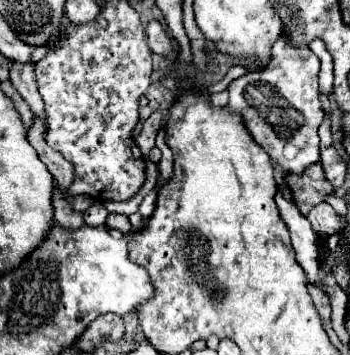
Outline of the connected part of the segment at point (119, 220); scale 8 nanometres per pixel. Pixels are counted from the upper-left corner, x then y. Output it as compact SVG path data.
M110 214L108 220L106 220L106 226L108 226L108 228L116 228L116 230L120 230L122 234L126 234L126 232L132 228L128 216L124 216L124 214Z

